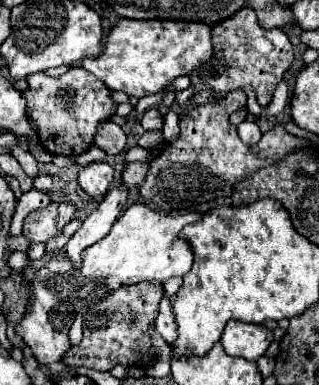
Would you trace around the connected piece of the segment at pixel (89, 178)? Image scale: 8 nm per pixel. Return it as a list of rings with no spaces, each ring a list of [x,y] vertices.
[[[90,163],[78,175],[78,185],[90,195],[90,199],[100,199],[112,185],[114,169],[108,163]]]

